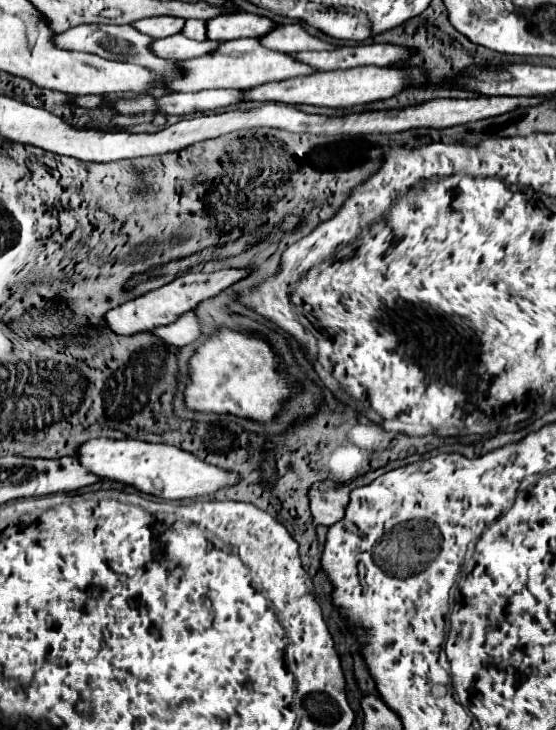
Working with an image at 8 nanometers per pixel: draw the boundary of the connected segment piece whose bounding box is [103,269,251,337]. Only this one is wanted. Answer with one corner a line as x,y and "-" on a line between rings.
223,269
223,271
215,271
215,273
187,273
187,275
177,277
171,283
167,283
155,291
149,291
141,297
135,297
131,301
111,309
109,313
105,313
103,323
111,333
117,333
121,337
151,331
151,329
161,327
161,325
169,325
177,317
181,317
183,313
193,311
199,303
203,303
211,297
217,297
221,291
225,291
233,283
245,279
249,273
251,273
251,269

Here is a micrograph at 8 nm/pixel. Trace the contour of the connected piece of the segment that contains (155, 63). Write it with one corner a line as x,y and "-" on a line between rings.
99,23
77,25
73,29
57,33
53,41
55,41
55,45
59,45
59,49
65,49
65,51
83,51
83,53
93,53
93,55
113,59
113,61
131,61
135,65
143,65
157,73
171,73
171,69
175,69
175,65
177,65
175,61
155,57
149,51
149,45
153,43
153,39
135,31
131,25
99,25

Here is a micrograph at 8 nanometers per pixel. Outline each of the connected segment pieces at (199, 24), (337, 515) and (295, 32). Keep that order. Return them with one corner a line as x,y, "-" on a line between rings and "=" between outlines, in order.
187,19
181,31
185,37
191,37
195,41
205,41
207,39
207,29
205,29
205,21
201,19
=
377,469
373,473
365,473
349,483
335,483
331,479
313,483
307,491
309,507
313,515
313,525
333,525
345,515
345,507
349,501
349,493
355,487
369,485
373,479
377,479
383,473
383,469
=
277,25
275,29
271,29
271,33
265,33
263,37
259,37
259,43
267,49
275,49
281,53
297,53
297,51
329,51
335,45
325,43
317,37
307,35
307,31
297,25

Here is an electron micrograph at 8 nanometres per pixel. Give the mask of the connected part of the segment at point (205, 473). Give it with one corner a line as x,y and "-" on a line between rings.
89,439
79,445
77,461
99,479
131,485
141,493
149,493
161,499
193,499
197,495
215,493
217,489
235,485
239,481
235,473
209,465
193,453
181,451
173,445
155,445
137,439

